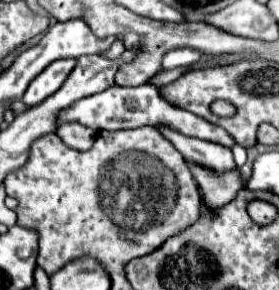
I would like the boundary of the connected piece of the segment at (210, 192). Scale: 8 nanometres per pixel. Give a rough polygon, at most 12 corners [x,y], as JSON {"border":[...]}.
{"border":[[190,164],[206,206],[216,212],[242,188],[238,170],[214,174]]}

